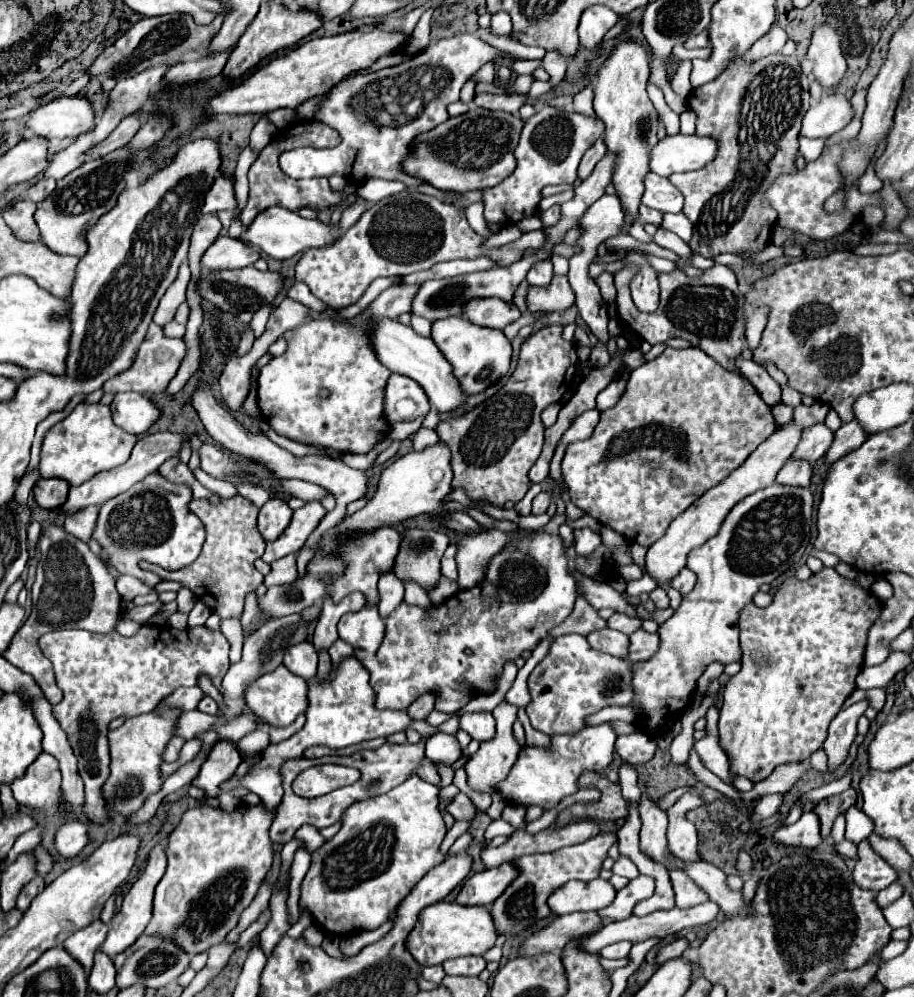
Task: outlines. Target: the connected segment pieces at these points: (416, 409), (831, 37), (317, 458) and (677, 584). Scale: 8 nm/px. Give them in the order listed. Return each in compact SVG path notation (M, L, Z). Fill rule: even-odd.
M391 375L385 387L385 415L387 421L411 421L429 413L429 401L419 383L403 375Z
M827 25L815 29L807 57L813 61L813 75L823 89L837 87L847 71L847 63L839 45L841 41L835 29Z
M197 387L193 397L191 397L191 403L193 403L193 409L199 413L199 419L203 421L205 429L209 431L209 435L221 443L225 449L237 453L237 455L243 455L247 459L253 459L257 463L263 463L269 471L273 471L277 477L281 479L303 479L303 481L311 481L311 483L317 483L317 485L323 485L323 489L327 489L331 495L335 495L337 499L337 505L333 511L329 511L321 523L315 527L315 531L309 535L305 547L302 547L298 552L297 557L297 572L298 576L304 576L309 561L314 557L315 551L321 539L323 539L323 533L327 533L329 529L333 529L341 519L345 519L347 515L347 505L351 501L357 501L361 499L365 493L367 493L367 477L363 475L363 471L357 471L357 469L351 469L347 467L343 461L339 459L331 459L331 457L325 457L325 455L305 455L305 457L295 457L293 453L281 449L279 445L275 445L273 441L269 441L265 435L253 435L249 433L247 429L243 429L227 409L223 409L209 387Z
M683 567L683 571L671 581L671 587L673 589L677 589L681 595L687 595L691 589L693 589L693 585L695 585L695 573L691 571L691 569L687 569L687 567Z

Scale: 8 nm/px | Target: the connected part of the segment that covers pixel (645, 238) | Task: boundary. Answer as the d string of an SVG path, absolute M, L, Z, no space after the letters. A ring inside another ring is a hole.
M635 221L635 223L629 227L629 235L631 235L633 239L641 241L641 243L653 243L653 237L651 237L651 235L647 235L647 233L643 231L643 227L641 227L641 223L639 223L639 221Z

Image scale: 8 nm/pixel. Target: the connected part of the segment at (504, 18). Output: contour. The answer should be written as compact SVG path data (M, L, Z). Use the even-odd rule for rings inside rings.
M495 13L491 17L491 31L493 35L509 35L511 33L511 19L507 13Z

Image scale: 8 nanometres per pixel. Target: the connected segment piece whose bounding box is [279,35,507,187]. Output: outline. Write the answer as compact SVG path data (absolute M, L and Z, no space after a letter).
M457 35L451 39L441 39L435 47L427 47L419 55L415 55L411 61L405 61L391 69L381 69L375 73L355 75L339 85L335 85L327 97L321 101L319 109L315 111L315 119L333 127L341 135L341 143L333 149L315 149L313 147L297 148L283 152L279 157L283 173L287 173L293 179L311 179L311 177L331 177L331 175L343 175L351 183L365 183L367 179L387 179L387 181L401 181L407 187L423 185L419 177L411 177L403 171L403 161L411 153L413 139L421 133L431 131L439 123L449 119L447 105L459 101L459 91L467 79L471 79L473 73L481 69L483 63L493 59L503 59L507 53L487 45L477 35Z

